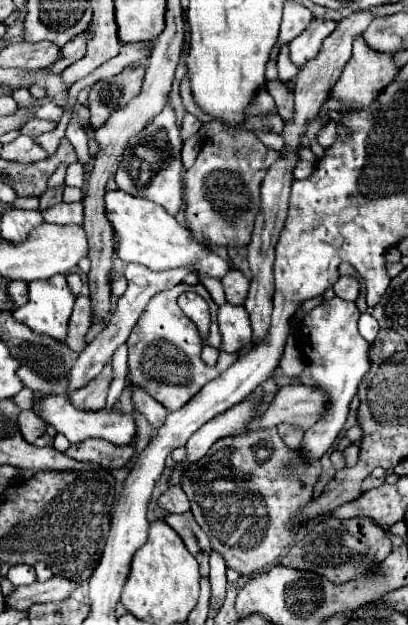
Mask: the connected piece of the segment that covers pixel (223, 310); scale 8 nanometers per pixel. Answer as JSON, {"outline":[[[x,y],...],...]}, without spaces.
{"outline":[[[231,303],[219,305],[219,329],[223,335],[223,351],[239,351],[251,341],[251,323],[245,307],[235,307]]]}

